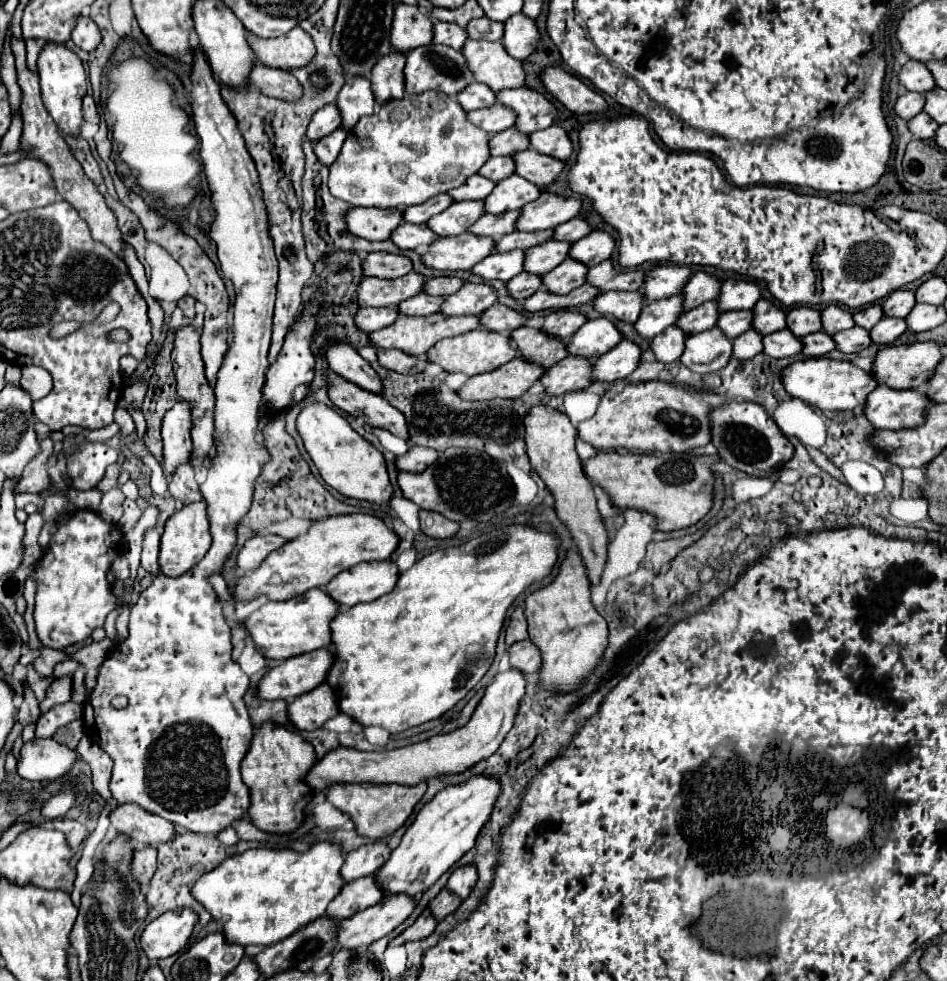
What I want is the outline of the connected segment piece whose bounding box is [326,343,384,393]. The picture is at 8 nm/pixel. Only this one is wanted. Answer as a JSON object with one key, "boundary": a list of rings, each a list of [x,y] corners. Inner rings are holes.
{"boundary":[[[340,343],[336,347],[330,347],[328,353],[326,353],[326,359],[328,359],[330,369],[336,375],[348,379],[350,383],[354,383],[354,385],[358,385],[358,387],[362,387],[366,391],[384,393],[384,385],[382,385],[378,373],[350,345]]]}

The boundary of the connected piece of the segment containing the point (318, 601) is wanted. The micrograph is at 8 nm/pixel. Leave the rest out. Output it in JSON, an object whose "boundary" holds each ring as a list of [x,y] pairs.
{"boundary":[[[310,589],[304,597],[296,597],[280,603],[264,603],[258,611],[250,613],[242,625],[248,633],[248,639],[256,643],[256,649],[276,661],[290,659],[294,655],[310,653],[314,649],[322,649],[330,645],[330,621],[338,611],[338,603],[328,599],[324,589]]]}

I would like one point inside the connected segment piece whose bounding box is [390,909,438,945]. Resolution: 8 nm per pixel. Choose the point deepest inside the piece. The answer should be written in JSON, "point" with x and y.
{"point":[425,924]}

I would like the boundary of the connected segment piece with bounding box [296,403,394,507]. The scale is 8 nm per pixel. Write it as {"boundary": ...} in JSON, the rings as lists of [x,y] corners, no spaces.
{"boundary":[[[312,403],[302,409],[296,425],[310,459],[318,467],[322,479],[332,489],[336,489],[340,495],[350,499],[360,499],[390,507],[390,499],[394,497],[394,487],[390,483],[382,453],[370,441],[360,437],[342,415],[338,415],[334,409],[322,403]]]}

